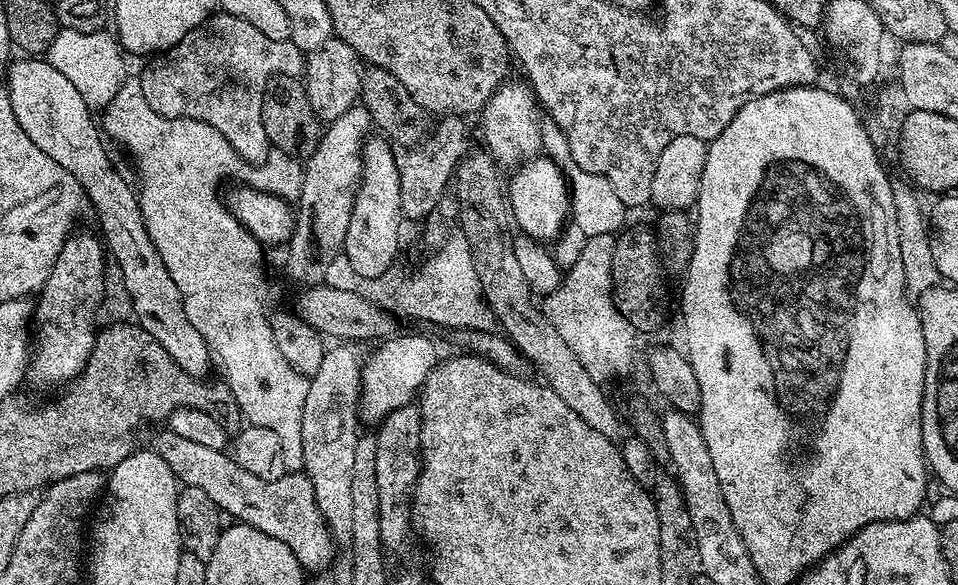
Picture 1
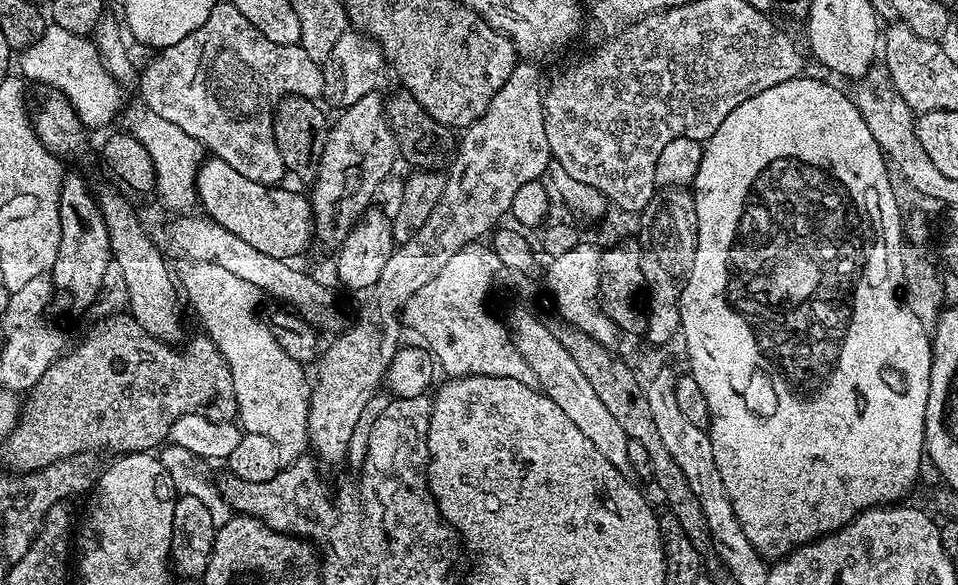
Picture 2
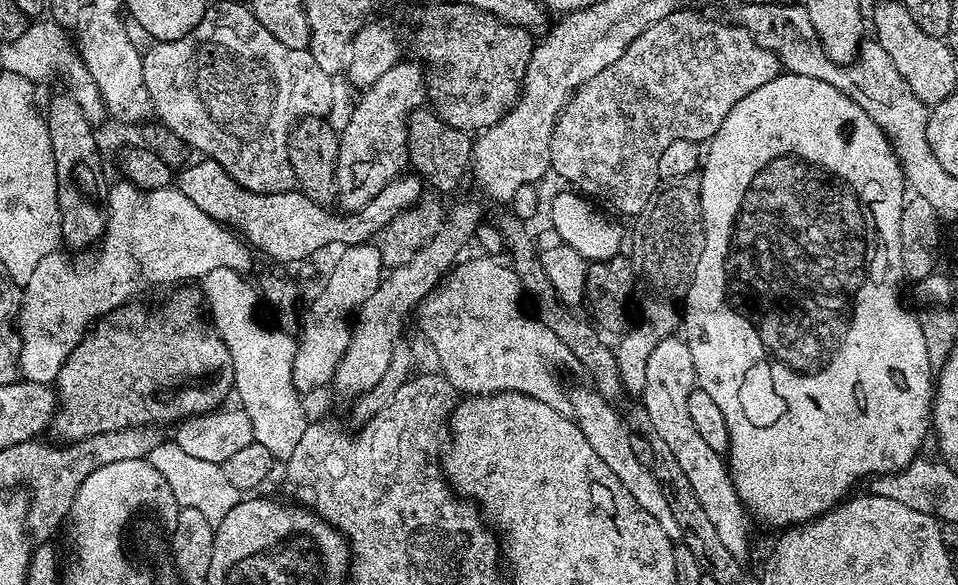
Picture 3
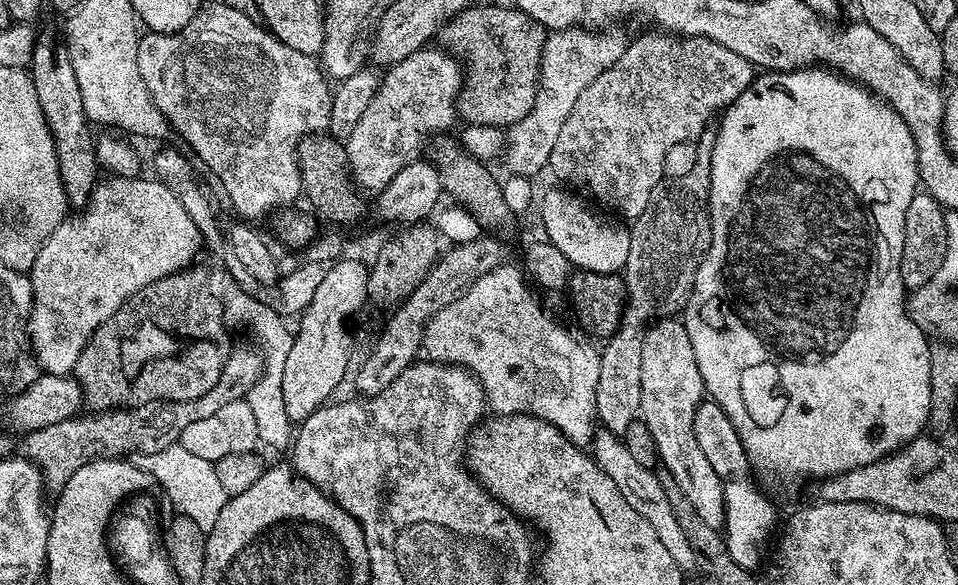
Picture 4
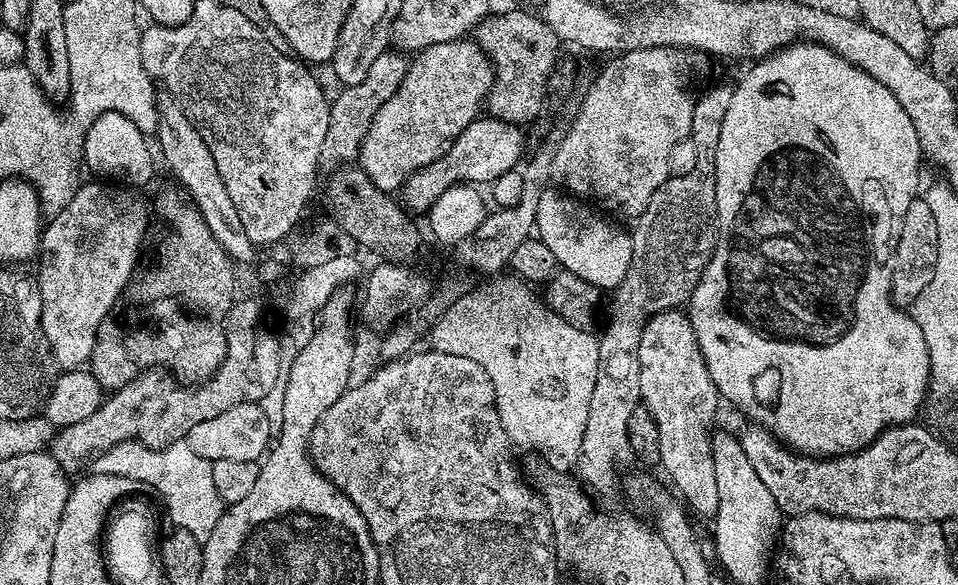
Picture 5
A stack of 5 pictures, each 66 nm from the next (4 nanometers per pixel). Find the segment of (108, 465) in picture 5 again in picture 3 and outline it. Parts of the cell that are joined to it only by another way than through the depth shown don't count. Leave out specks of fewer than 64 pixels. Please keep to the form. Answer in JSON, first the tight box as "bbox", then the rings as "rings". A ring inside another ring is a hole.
{"bbox":[147,442,242,526],"rings":[[[162,442],[154,446],[147,460],[152,463],[154,470],[158,470],[158,474],[162,474],[162,478],[166,478],[166,483],[174,493],[174,498],[180,508],[198,510],[206,518],[206,522],[214,526],[220,524],[222,518],[226,518],[226,514],[230,514],[230,510],[234,510],[234,506],[242,498],[240,489],[230,486],[230,482],[222,478],[221,465],[185,454],[182,446],[174,442]]]}

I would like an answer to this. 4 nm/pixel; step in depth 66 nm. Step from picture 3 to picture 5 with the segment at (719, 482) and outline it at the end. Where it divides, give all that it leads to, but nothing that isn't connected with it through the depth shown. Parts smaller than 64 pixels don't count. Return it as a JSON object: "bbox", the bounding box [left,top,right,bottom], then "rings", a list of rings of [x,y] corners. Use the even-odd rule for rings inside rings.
{"bbox":[638,311,722,517],"rings":[[[683,311],[660,312],[648,319],[642,330],[642,342],[638,342],[638,366],[643,407],[648,408],[658,422],[658,438],[662,442],[659,467],[668,471],[669,478],[676,483],[679,499],[693,513],[715,517],[718,481],[714,474],[710,433],[722,397],[702,358],[694,326]]]}

